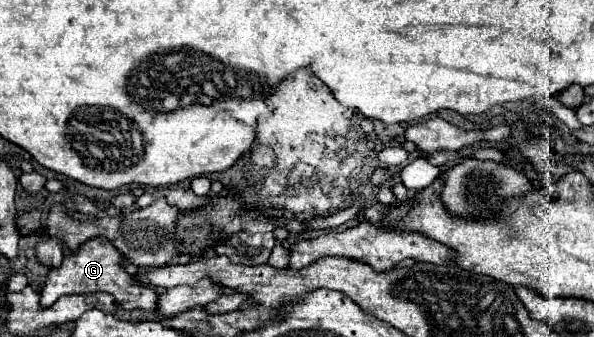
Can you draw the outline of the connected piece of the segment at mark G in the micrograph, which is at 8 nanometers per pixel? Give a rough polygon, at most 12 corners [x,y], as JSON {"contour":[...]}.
{"contour":[[102,237],[66,251],[50,269],[40,307],[104,291],[118,305],[154,311],[156,291],[136,285]]}

